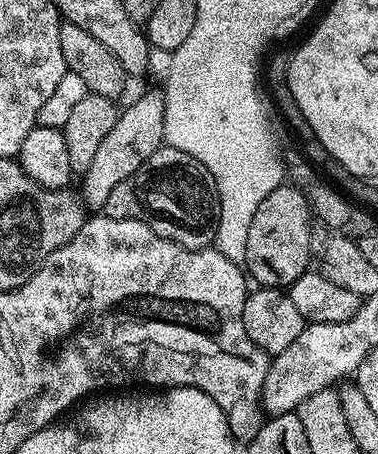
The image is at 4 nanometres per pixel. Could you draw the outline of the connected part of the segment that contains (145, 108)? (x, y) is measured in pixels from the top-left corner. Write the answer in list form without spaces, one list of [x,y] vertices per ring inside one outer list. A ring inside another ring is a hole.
[[[161,91],[145,93],[138,101],[133,101],[126,109],[120,110],[115,127],[107,135],[107,139],[103,139],[103,143],[99,143],[95,155],[92,156],[88,167],[83,171],[82,177],[85,178],[81,181],[79,197],[86,210],[104,210],[111,191],[115,191],[115,187],[119,187],[119,183],[123,183],[123,179],[127,179],[127,175],[135,175],[135,171],[139,171],[139,167],[144,161],[156,149],[162,148],[165,140],[164,114],[165,95]]]

